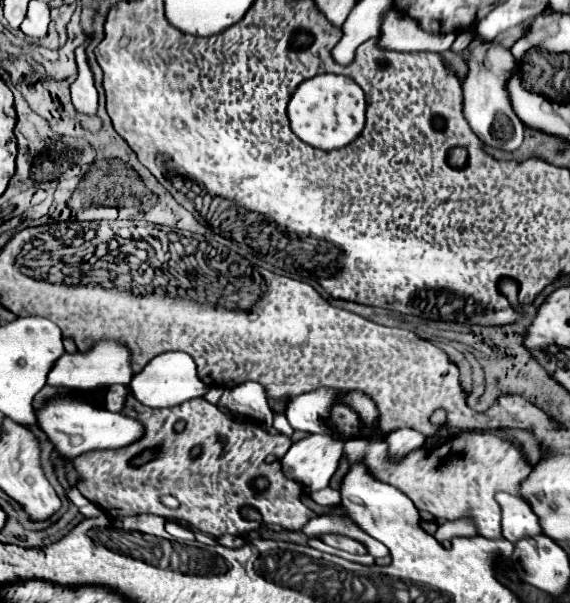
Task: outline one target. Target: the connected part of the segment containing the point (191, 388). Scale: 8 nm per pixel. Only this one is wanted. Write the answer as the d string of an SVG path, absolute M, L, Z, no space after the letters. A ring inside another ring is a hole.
M167 351L153 357L141 373L133 375L129 385L135 399L147 407L175 407L189 399L203 397L207 393L207 385L197 375L195 361L183 351Z

